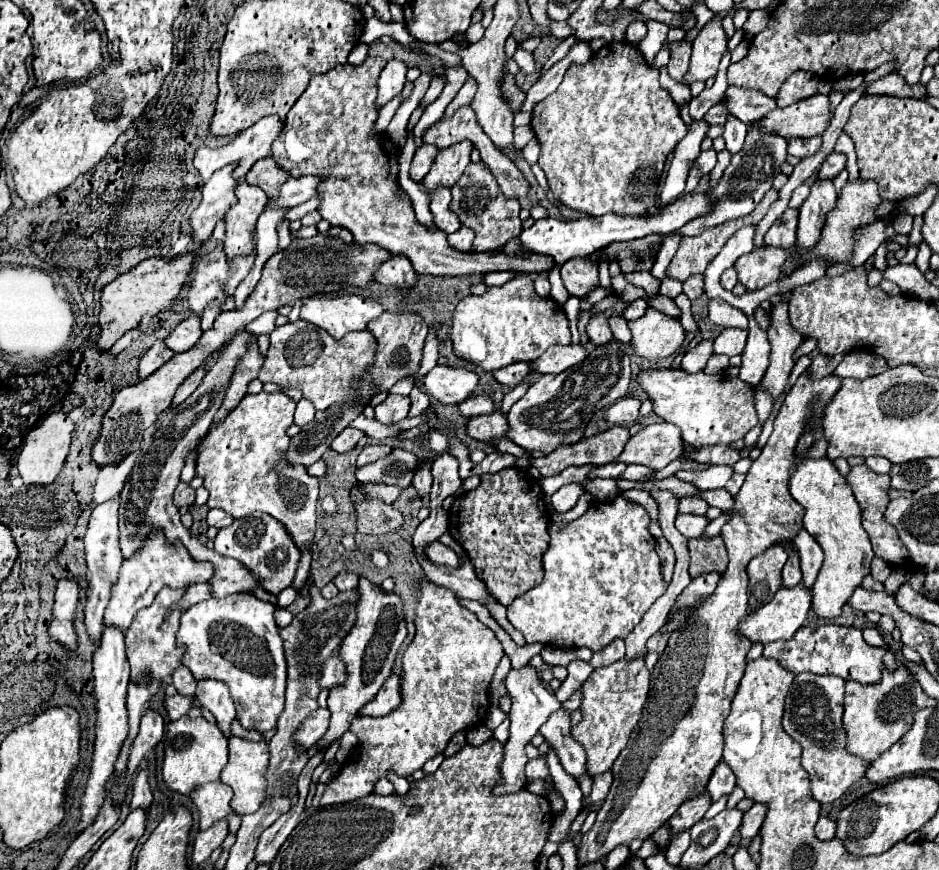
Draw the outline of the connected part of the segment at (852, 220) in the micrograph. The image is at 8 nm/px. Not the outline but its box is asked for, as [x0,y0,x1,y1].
[806,179,882,265]

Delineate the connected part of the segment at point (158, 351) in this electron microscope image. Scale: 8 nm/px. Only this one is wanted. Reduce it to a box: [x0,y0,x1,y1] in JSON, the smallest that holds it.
[138,341,174,379]

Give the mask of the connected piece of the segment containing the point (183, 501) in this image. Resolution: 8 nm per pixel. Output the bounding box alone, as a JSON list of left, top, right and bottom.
[174,483,194,507]

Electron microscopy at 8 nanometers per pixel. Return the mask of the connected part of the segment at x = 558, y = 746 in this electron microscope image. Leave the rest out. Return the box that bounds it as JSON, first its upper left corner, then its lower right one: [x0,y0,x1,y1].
[538,709,586,777]

